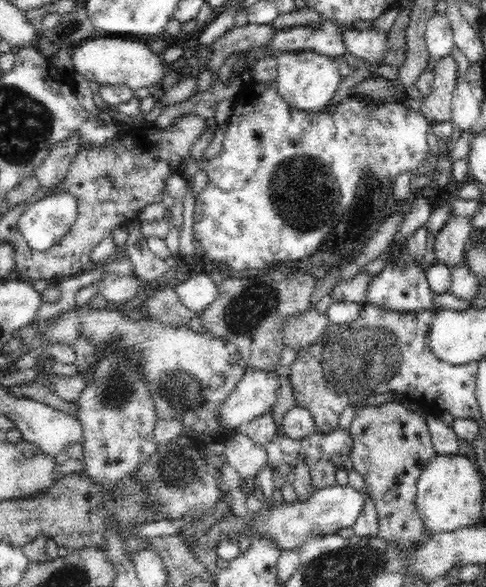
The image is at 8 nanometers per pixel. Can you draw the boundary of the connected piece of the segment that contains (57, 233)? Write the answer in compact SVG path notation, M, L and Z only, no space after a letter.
M61 193L43 197L19 216L19 232L32 249L44 251L72 228L76 215L77 203L74 196Z

